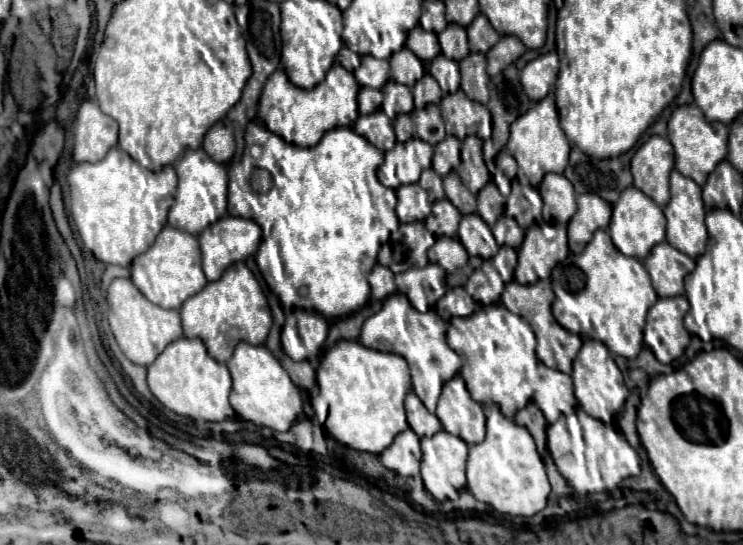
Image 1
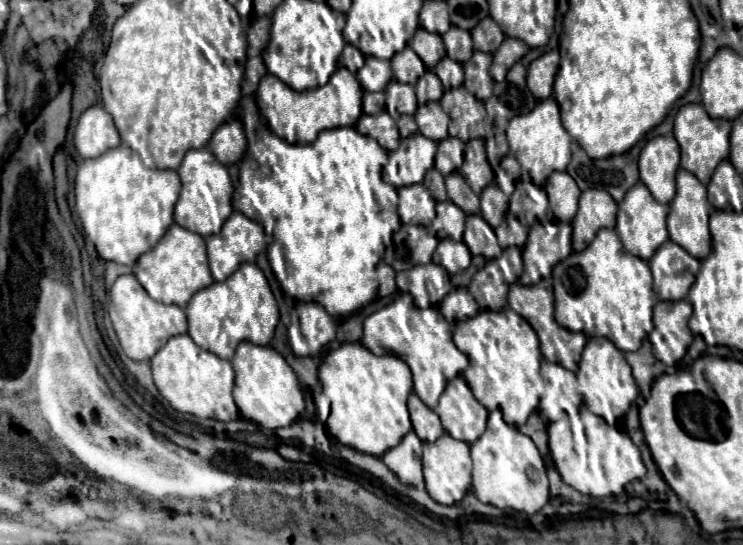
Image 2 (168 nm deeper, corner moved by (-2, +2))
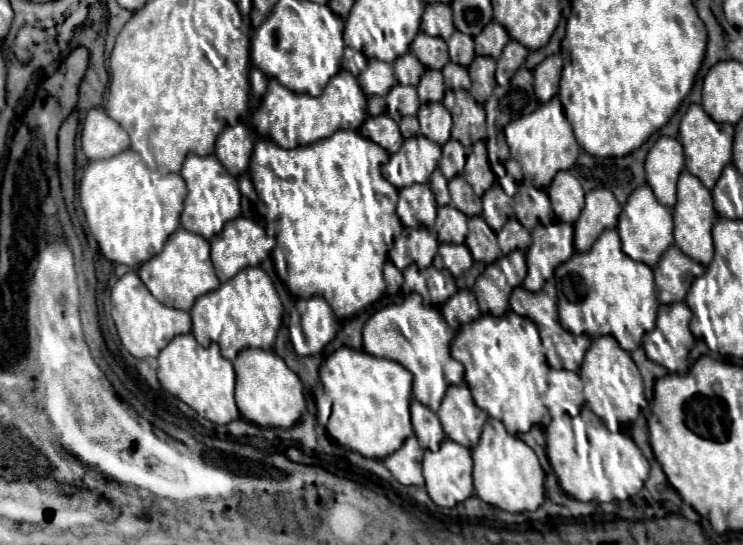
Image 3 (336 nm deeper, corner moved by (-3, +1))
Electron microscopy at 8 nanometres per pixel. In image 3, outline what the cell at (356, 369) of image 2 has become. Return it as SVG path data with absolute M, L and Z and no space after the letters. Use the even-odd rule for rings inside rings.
M341 347L325 358L319 377L325 393L333 401L327 431L339 445L357 451L363 457L385 459L413 435L410 416L413 375L399 363Z

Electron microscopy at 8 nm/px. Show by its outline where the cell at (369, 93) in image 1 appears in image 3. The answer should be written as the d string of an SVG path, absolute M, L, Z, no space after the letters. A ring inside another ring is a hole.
M371 95L367 101L369 101L369 107L367 107L369 115L381 115L381 113L385 113L385 97Z

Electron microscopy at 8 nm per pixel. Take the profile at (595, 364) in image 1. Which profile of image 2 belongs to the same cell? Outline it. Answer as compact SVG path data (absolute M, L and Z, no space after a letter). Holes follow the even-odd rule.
M590 338L580 360L580 368L576 372L580 382L580 392L584 396L586 406L600 418L604 418L610 426L616 426L616 422L628 412L630 404L638 396L636 382L632 378L632 368L624 358L624 352L620 352L608 338Z

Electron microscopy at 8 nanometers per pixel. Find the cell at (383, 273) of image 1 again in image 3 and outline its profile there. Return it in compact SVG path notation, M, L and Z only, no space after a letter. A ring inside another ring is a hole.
M387 261L385 269L383 269L383 275L385 275L385 283L387 283L387 293L395 295L401 289L401 283L403 283L401 271L391 261Z

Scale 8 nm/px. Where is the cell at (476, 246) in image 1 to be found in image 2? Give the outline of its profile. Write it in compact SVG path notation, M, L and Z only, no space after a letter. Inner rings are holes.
M470 214L466 218L466 230L464 230L464 242L470 248L470 252L476 256L484 256L486 260L500 258L502 248L496 242L494 230L488 226L488 222L480 214Z

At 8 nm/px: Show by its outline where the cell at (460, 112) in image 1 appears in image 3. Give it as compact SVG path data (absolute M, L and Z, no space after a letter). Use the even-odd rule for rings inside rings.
M466 90L447 91L442 101L453 120L451 137L461 141L463 147L487 139L486 114Z

